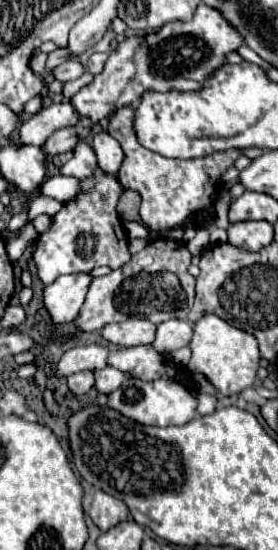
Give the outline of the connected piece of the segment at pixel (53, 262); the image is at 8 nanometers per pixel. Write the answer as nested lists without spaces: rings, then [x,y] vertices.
[[[97,172],[91,178],[79,182],[79,194],[63,204],[63,208],[51,216],[47,232],[39,234],[33,250],[33,262],[41,282],[47,286],[61,274],[91,272],[97,266],[119,268],[129,262],[129,240],[117,214],[117,200],[123,188],[115,176]]]

